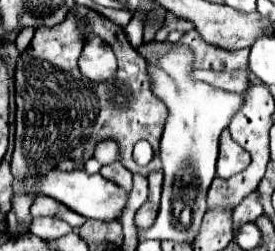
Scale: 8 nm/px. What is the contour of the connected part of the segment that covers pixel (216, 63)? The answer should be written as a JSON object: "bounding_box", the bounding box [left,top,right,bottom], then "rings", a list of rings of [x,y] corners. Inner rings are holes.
{"bounding_box":[181,29,249,71],"rings":[[[195,29],[187,31],[181,41],[193,49],[193,53],[195,53],[195,67],[197,69],[233,71],[233,69],[247,69],[249,67],[249,61],[247,61],[249,53],[247,53],[247,49],[237,49],[237,51],[217,49],[217,47],[205,43]]]}

